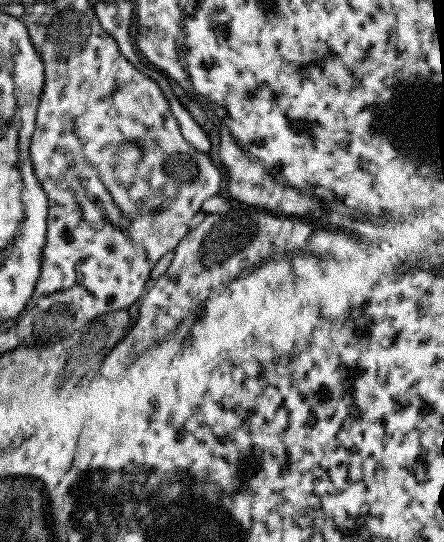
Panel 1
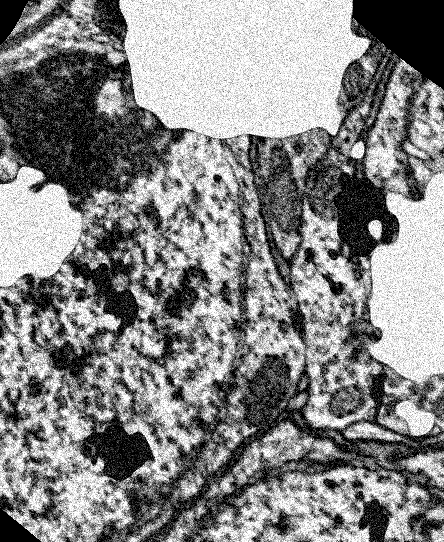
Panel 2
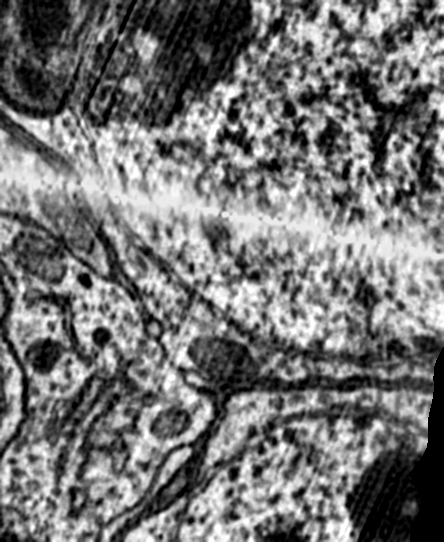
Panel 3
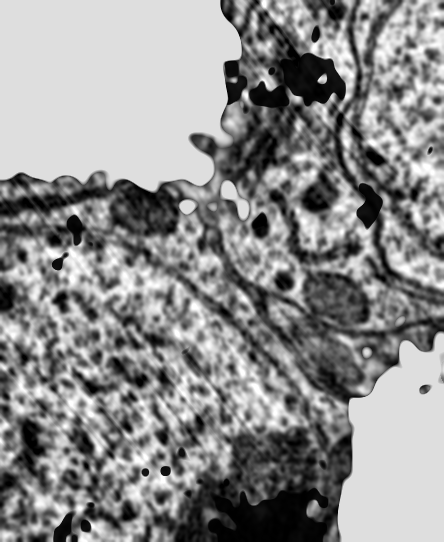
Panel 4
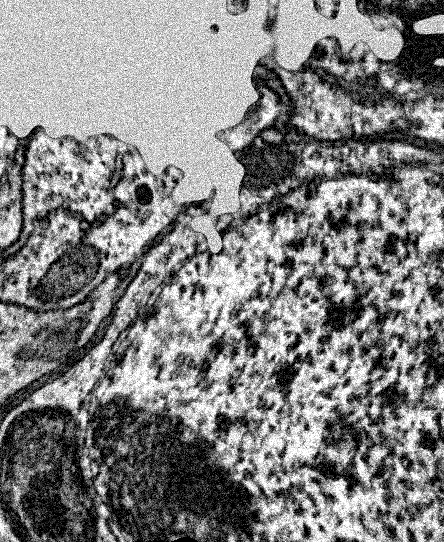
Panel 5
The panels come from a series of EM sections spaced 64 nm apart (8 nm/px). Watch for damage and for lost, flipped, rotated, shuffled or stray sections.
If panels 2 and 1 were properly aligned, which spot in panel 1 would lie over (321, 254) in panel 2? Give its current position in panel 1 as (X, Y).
(101, 293)

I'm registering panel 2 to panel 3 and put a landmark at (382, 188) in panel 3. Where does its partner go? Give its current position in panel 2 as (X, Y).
(42, 374)

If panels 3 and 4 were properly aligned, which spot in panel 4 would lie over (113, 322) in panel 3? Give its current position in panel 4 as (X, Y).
(252, 239)

